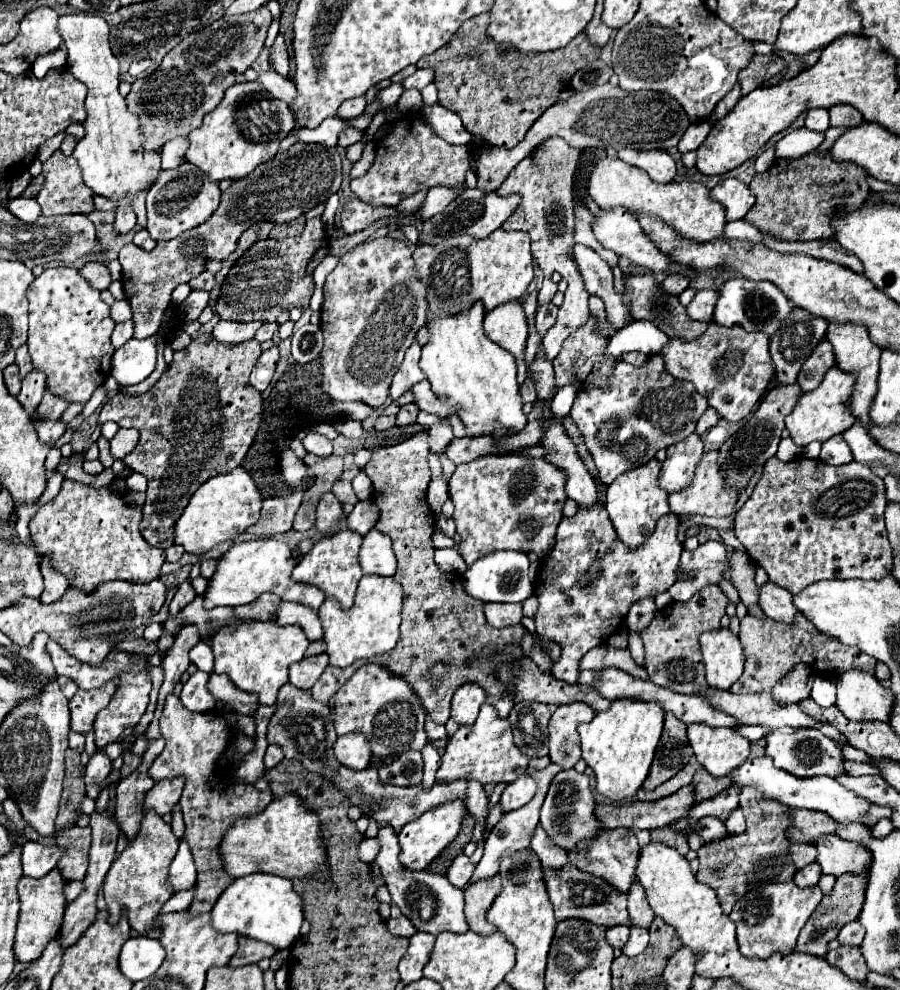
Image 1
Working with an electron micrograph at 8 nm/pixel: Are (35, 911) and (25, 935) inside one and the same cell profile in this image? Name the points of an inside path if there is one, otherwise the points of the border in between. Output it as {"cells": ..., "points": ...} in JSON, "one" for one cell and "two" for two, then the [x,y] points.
{"cells":"one","points":[[33,923]]}

